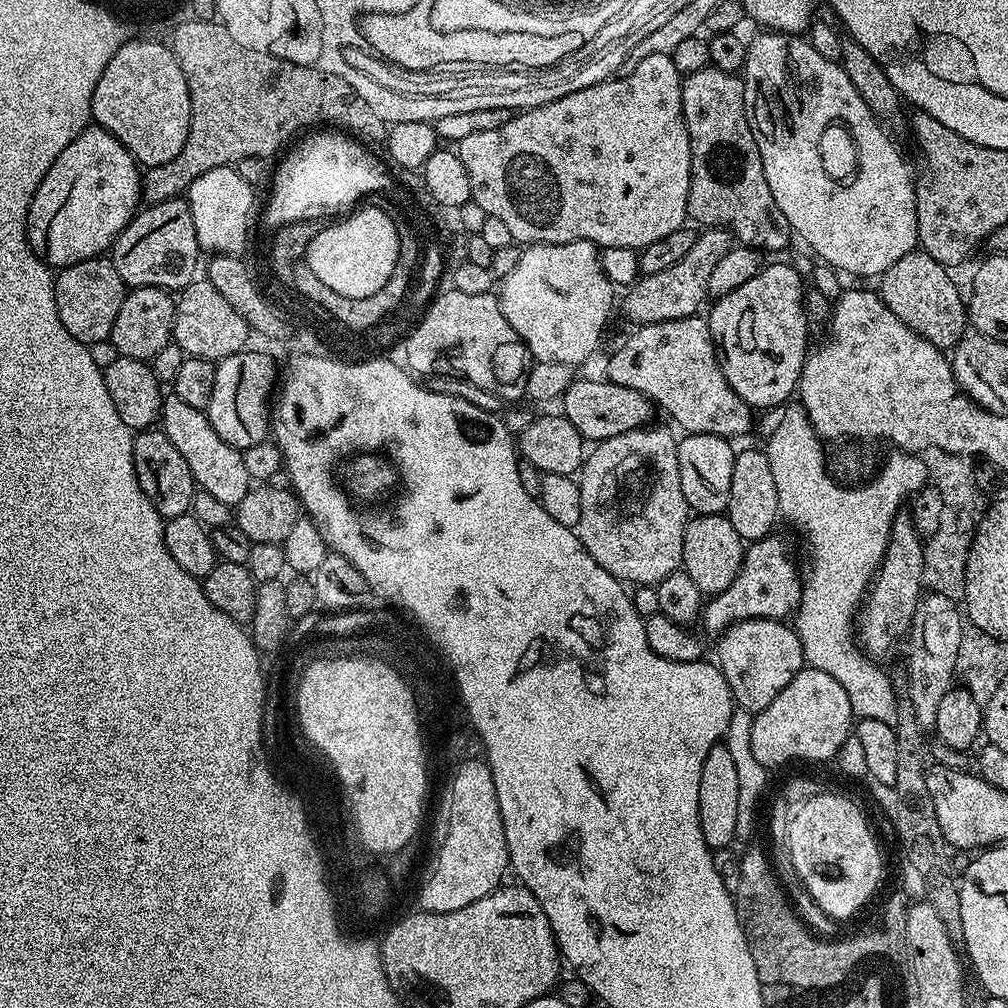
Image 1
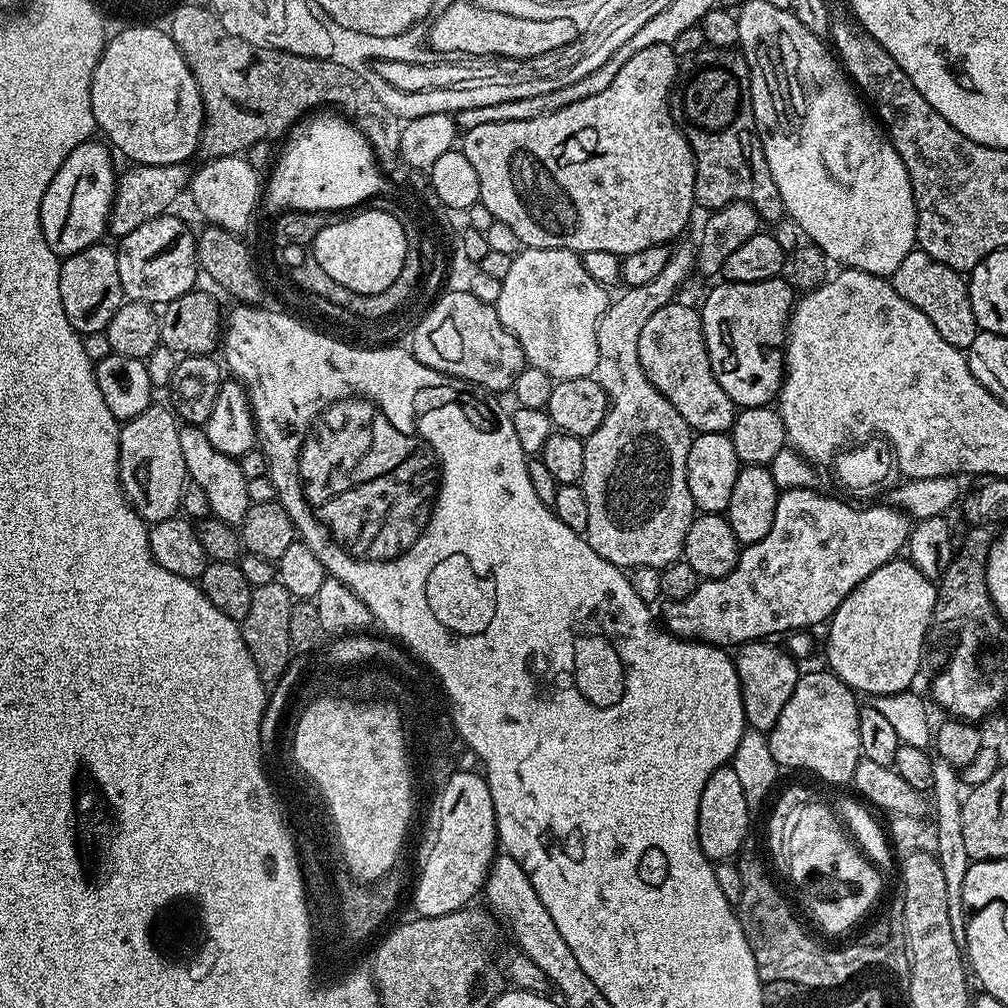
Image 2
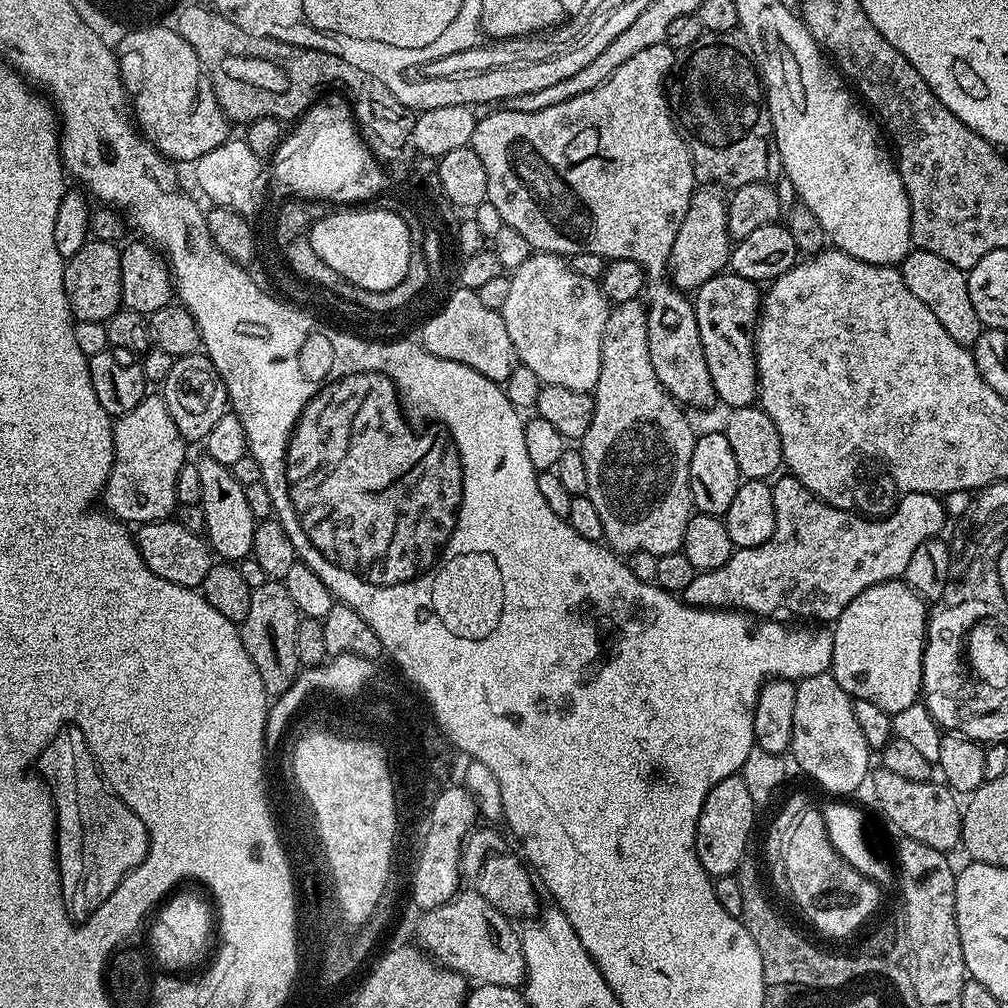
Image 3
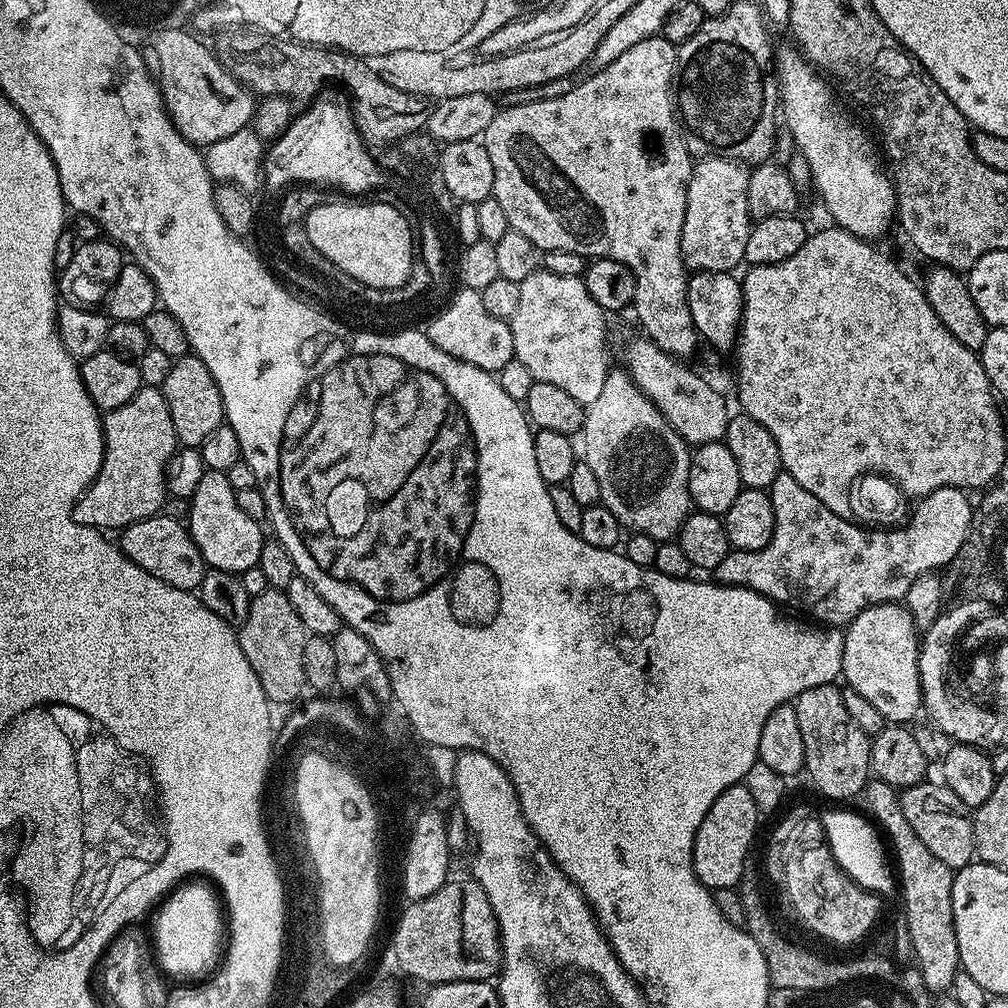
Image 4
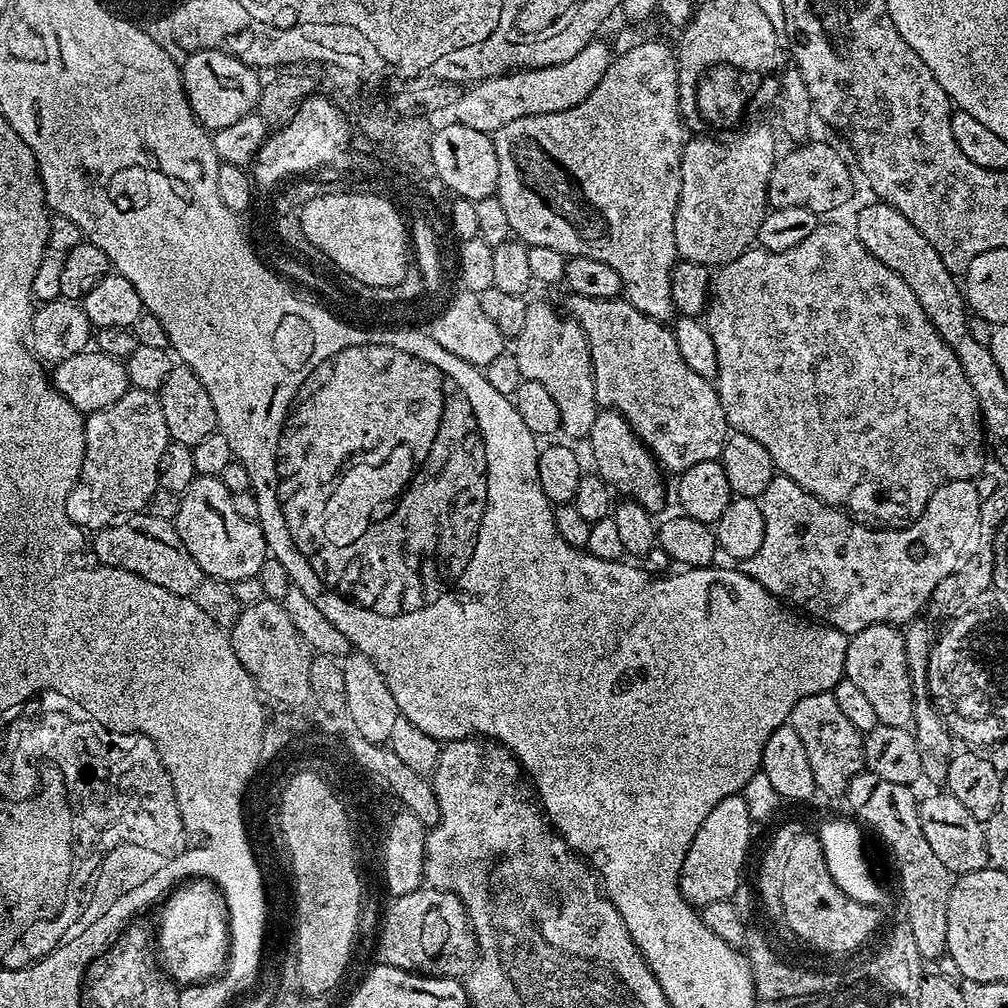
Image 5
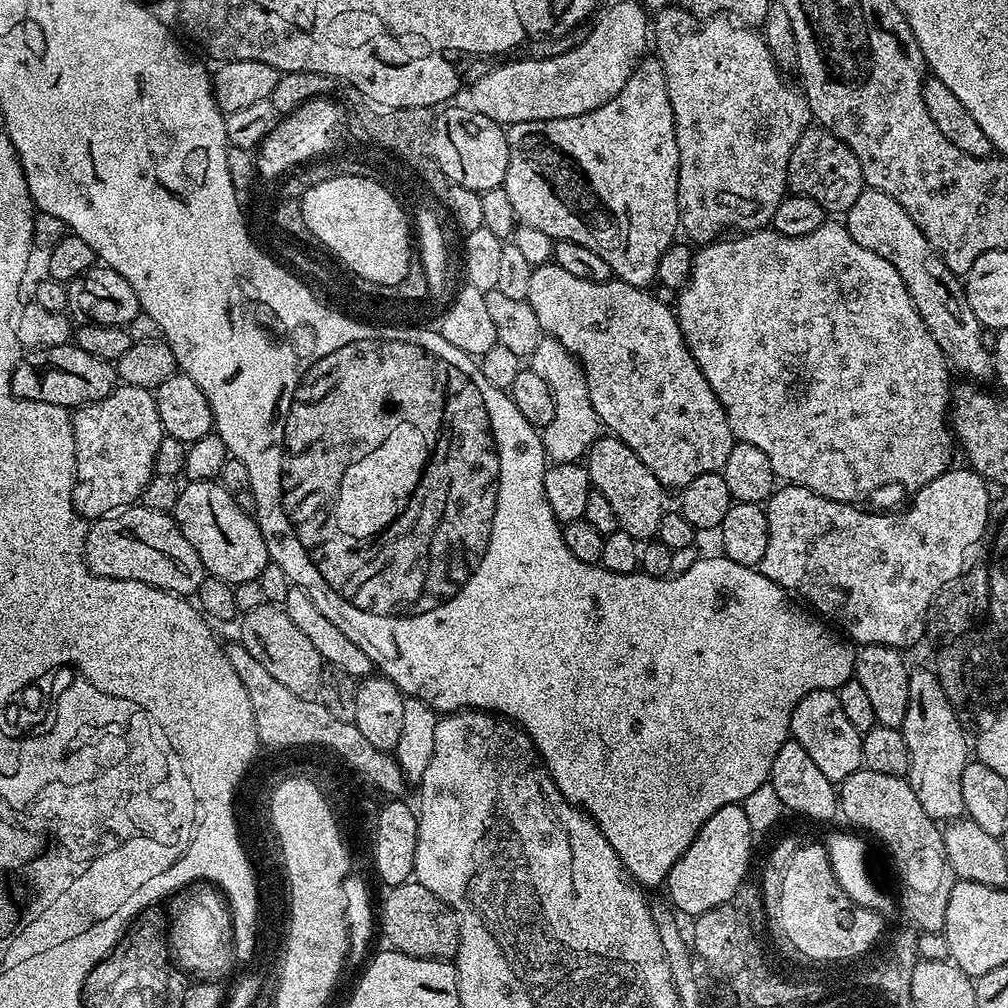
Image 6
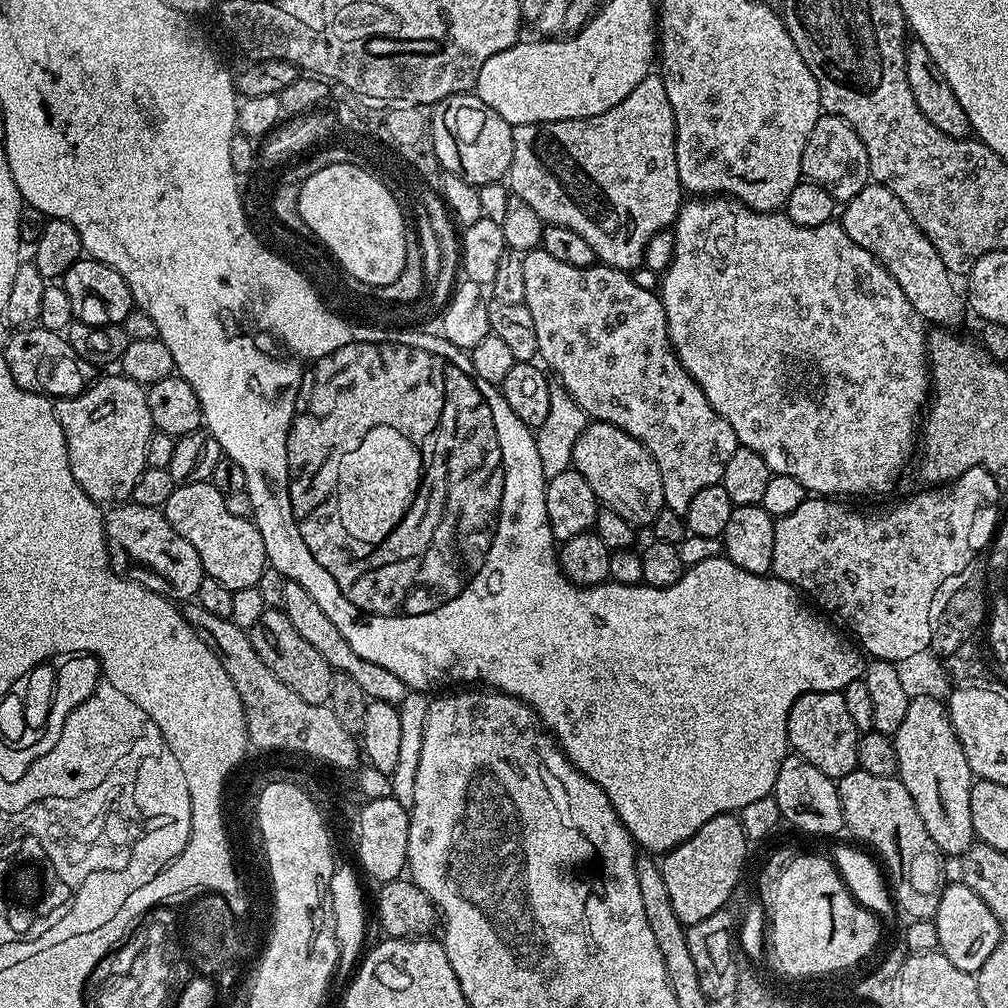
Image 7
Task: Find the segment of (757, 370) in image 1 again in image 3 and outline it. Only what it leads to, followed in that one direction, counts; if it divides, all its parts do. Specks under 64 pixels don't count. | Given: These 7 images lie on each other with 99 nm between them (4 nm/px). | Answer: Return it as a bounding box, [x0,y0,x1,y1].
[694,274,762,409]

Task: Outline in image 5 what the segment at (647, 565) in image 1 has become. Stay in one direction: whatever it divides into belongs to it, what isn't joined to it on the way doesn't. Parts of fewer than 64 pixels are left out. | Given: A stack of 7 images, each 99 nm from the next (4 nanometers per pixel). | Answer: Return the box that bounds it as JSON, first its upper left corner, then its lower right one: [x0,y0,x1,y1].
[590,124,778,514]

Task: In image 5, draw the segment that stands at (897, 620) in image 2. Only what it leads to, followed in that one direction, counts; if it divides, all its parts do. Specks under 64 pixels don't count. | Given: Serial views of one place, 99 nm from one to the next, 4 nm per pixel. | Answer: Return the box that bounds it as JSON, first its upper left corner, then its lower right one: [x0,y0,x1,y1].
[844,624,916,728]

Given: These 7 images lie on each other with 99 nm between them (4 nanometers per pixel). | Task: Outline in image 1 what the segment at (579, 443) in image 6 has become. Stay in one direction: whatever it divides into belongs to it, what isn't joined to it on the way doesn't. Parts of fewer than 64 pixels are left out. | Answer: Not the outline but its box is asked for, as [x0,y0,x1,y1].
[498,240,614,366]

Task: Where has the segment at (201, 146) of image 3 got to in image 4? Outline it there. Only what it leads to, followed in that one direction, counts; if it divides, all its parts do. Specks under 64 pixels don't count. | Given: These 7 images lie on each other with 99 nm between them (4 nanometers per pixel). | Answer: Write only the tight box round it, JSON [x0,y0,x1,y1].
[150,27,256,146]

